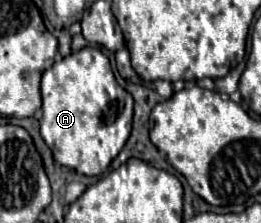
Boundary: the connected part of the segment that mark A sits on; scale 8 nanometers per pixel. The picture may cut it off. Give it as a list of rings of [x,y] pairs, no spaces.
[[[97,47],[63,57],[41,78],[40,133],[55,161],[87,177],[101,175],[119,155],[131,133],[134,99],[117,85],[109,59]]]

